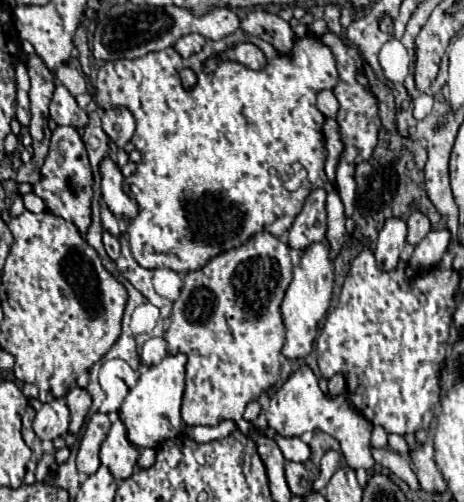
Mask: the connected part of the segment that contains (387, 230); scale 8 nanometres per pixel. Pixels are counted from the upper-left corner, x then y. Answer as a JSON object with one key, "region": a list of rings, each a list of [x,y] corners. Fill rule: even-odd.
{"region":[[[388,218],[386,224],[382,226],[380,234],[378,234],[378,244],[376,244],[376,260],[380,264],[380,268],[388,270],[388,268],[396,268],[400,252],[406,246],[406,222],[402,218]]]}

